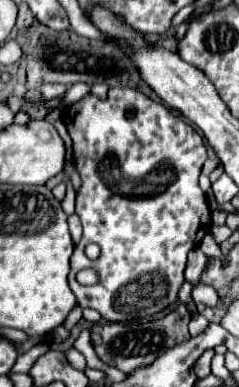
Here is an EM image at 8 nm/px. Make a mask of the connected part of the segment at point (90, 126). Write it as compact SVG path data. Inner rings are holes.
M109 89L107 99L97 99L95 95L85 95L81 101L77 101L75 105L71 105L67 109L67 115L63 119L65 119L65 125L67 125L69 135L73 139L73 151L75 151L75 157L77 157L77 171L79 171L79 175L83 179L81 191L77 193L77 215L79 215L79 219L83 223L83 239L81 239L81 243L77 245L77 249L75 249L75 253L71 257L71 271L69 271L69 287L71 287L73 295L77 297L77 303L81 307L91 307L91 309L99 311L101 317L107 319L107 321L111 321L111 323L125 323L125 321L157 315L157 313L165 311L167 307L173 307L177 303L177 293L179 293L179 289L181 289L181 285L185 281L183 269L185 269L185 263L187 263L187 253L191 249L195 249L201 243L201 239L211 229L211 211L209 211L205 193L201 191L201 187L197 183L201 167L203 167L203 163L207 159L207 145L205 145L203 137L189 123L185 123L183 119L179 119L175 113L171 113L165 105L149 99L147 95L143 95L143 93L135 91L135 89ZM127 107L135 107L135 111L137 111L137 115L135 115L133 121L125 119L125 109ZM89 243L97 243L101 247L101 255L97 259L87 259L87 255L85 255L83 249ZM85 267L91 267L91 269L95 269L99 273L101 281L97 285L83 287L83 285L79 285L75 281L77 271L81 271ZM147 273L159 273L159 275L163 275L163 281L137 281L137 279L141 279Z

